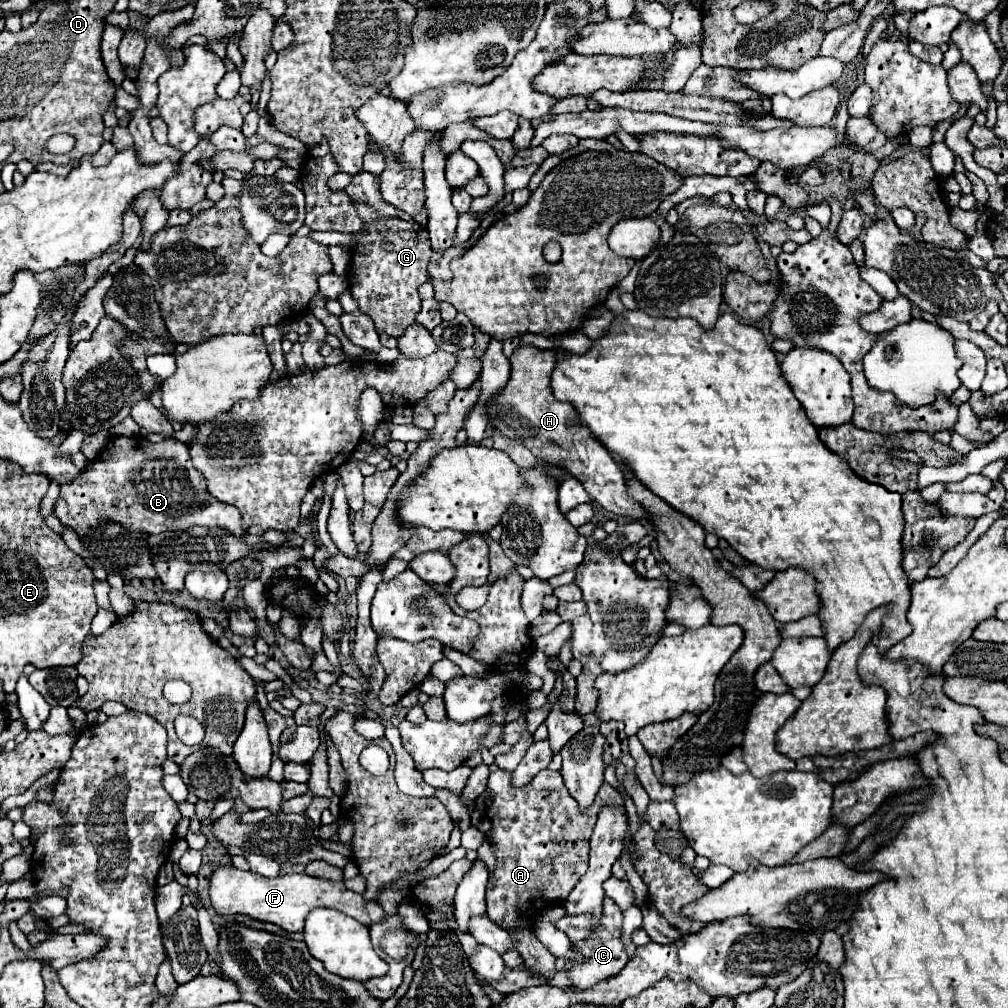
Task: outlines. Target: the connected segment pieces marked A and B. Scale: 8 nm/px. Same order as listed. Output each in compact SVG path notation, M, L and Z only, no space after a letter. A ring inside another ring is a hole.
M497 770L489 776L489 788L495 794L487 816L493 824L491 846L497 856L497 868L487 884L487 914L495 924L515 928L521 918L531 922L539 908L567 900L577 880L587 872L589 838L599 810L605 804L623 806L623 798L613 786L603 784L593 808L581 816L561 774L551 770L541 770L523 788L511 786L511 772Z
M141 436L111 438L107 442L107 446L101 450L101 454L95 460L87 462L81 476L77 476L77 480L73 480L73 484L61 486L53 514L59 518L59 522L63 526L75 530L79 538L87 536L89 530L95 530L99 524L103 524L107 520L121 524L127 530L145 532L145 534L157 534L157 532L165 532L165 530L187 530L191 526L209 526L209 528L221 526L239 538L245 534L245 528L243 528L237 508L217 502L207 492L203 474L199 470L195 470L191 464L187 444L183 444L175 438L167 438L167 440L161 440L155 444Z

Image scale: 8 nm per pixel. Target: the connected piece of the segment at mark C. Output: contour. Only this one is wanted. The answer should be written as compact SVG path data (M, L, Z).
M605 896L603 900L603 912L601 912L601 920L597 924L593 924L593 932L589 932L589 916L569 916L565 912L565 916L561 920L557 920L553 924L557 930L565 932L569 942L573 944L573 948L579 952L579 956L583 958L583 962L575 962L565 968L565 970L557 970L557 976L553 976L553 986L575 986L575 988L589 988L601 980L607 980L611 976L615 976L617 972L621 972L621 968L629 962L629 956L625 952L625 944L621 940L621 926L623 926L623 914L617 908L617 904L613 904L613 900L609 900Z

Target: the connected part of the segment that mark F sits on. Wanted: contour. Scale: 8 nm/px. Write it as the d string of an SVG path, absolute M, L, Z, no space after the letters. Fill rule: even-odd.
M219 866L209 878L209 898L215 912L221 916L243 914L253 920L277 924L285 932L301 932L305 916L319 906L341 910L365 926L371 926L385 918L383 908L375 900L365 900L361 894L347 890L343 882L323 880L309 874L285 874L277 878L265 878L261 874L237 870L233 866Z

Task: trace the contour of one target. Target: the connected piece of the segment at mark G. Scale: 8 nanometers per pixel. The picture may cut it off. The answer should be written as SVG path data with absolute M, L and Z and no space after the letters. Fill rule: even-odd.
M353 200L353 204L365 228L355 234L357 244L351 252L351 266L347 270L349 288L359 302L359 310L371 316L371 320L375 322L377 332L399 338L403 336L407 326L415 322L415 316L421 310L421 298L417 290L423 282L427 282L427 266L431 258L427 228L401 218L377 220L377 216L373 216L373 208L365 208L365 204L361 204L359 200ZM363 244L371 246L369 252L363 252Z

